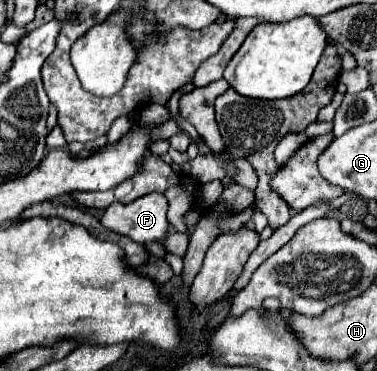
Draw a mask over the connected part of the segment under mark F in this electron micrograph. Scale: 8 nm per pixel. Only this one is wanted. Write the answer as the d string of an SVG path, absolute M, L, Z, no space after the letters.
M153 192L129 204L113 202L109 208L105 208L101 224L107 230L129 236L139 244L161 242L169 232L167 198L159 192Z

